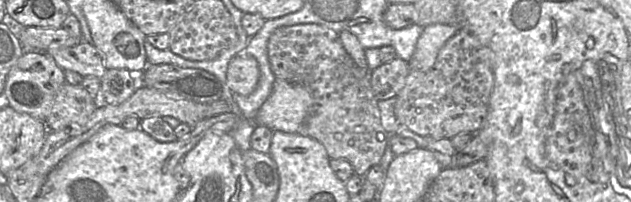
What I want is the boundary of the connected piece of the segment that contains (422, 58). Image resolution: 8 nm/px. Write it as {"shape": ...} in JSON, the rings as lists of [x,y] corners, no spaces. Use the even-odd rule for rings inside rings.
{"shape":[[[431,24],[423,27],[417,40],[410,67],[420,70],[430,70],[437,58],[440,48],[445,42],[457,33],[458,24]]]}

